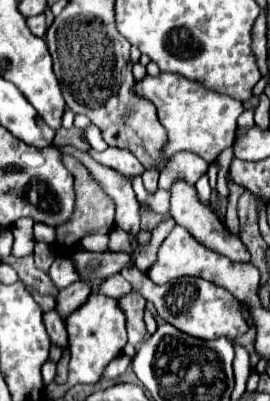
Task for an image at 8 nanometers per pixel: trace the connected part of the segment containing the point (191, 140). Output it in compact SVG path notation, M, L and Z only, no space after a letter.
M158 73L156 77L146 75L144 79L134 83L134 93L154 103L158 119L168 133L168 141L162 147L162 153L166 153L168 159L178 151L190 151L204 161L214 161L222 149L234 143L236 119L244 111L240 101L218 91L206 89L204 83L186 79L178 73Z

